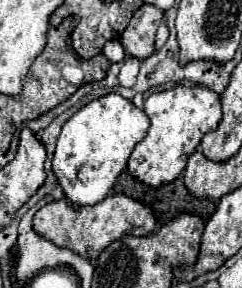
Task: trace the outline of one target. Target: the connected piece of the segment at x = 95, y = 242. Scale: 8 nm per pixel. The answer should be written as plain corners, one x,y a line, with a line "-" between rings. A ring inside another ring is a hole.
109,195
97,205
91,207
71,207
67,199
53,201
39,209
33,217
33,231
47,241
51,241
57,247
65,247
75,251
77,255
95,261
99,253
111,245
113,241
121,239
123,235
133,235
133,237
145,237
155,231
155,217
151,209
147,209
143,203
127,197
127,195

